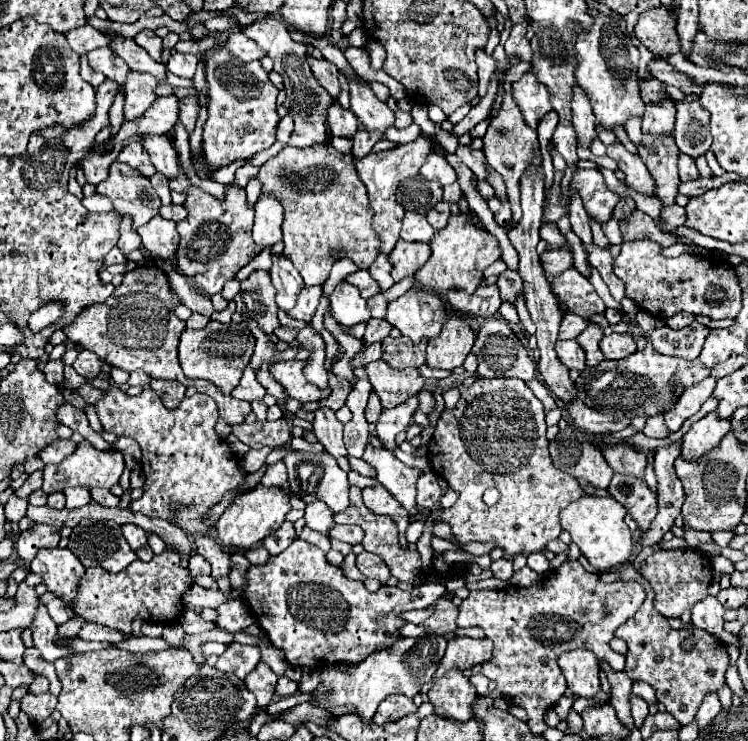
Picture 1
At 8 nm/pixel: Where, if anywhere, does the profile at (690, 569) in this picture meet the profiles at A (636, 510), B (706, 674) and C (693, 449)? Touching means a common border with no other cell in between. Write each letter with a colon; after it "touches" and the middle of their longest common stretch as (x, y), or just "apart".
A: apart
B: touches (654, 594)
C: apart

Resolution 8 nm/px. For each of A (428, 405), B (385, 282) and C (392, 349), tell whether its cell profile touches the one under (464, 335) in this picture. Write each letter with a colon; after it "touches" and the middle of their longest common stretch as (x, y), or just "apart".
A: apart
B: apart
C: touches (425, 351)

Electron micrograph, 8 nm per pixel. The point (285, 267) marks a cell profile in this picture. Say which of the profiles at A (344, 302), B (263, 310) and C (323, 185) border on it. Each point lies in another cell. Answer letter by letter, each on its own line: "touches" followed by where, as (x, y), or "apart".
A: apart
B: touches (275, 289)
C: touches (294, 267)

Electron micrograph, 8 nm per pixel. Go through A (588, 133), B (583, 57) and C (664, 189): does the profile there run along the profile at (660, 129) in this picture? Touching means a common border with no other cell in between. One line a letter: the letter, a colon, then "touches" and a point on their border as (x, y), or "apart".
A: apart
B: touches (644, 111)
C: touches (657, 136)

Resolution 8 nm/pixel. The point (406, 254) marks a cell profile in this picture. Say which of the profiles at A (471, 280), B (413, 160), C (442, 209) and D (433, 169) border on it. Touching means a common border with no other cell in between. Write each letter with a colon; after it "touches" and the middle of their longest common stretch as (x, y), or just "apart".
A: touches (425, 261)
B: touches (394, 245)
C: apart
D: apart

